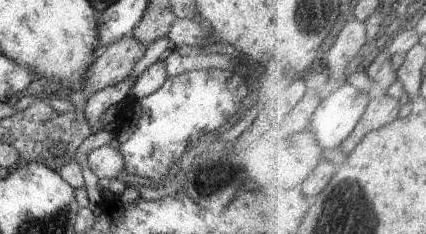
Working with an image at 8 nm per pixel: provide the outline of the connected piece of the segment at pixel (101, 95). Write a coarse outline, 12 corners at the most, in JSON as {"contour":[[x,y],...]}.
{"contour":[[130,75],[88,98],[83,112],[93,133],[108,107],[130,96]]}

